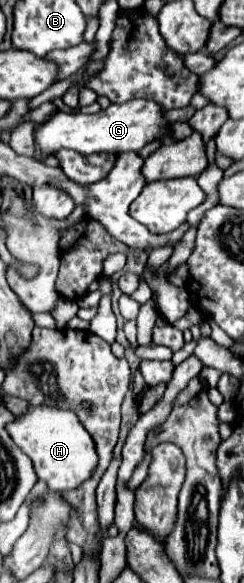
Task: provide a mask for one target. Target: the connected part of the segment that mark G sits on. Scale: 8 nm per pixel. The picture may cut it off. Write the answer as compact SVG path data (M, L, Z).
M129 100L127 104L111 104L107 110L101 110L97 114L65 114L57 112L51 120L47 120L35 134L35 148L37 148L37 160L43 160L45 156L57 152L59 148L71 148L79 154L93 154L93 152L139 152L149 142L163 142L171 140L173 130L165 118L163 108L155 104L153 100Z

